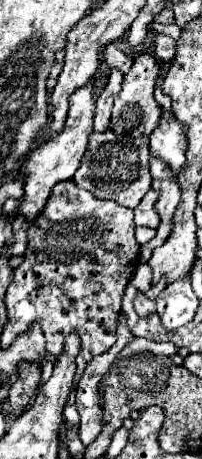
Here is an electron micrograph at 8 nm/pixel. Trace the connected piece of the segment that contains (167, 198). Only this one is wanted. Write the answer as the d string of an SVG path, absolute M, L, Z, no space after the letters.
M151 155L149 165L151 165L151 175L153 175L153 189L159 193L157 211L161 215L161 225L157 229L157 235L145 245L147 249L153 251L155 247L163 245L171 233L171 219L181 201L181 189L177 183L177 173L171 173L171 169L167 169L167 165L159 161L159 157Z

